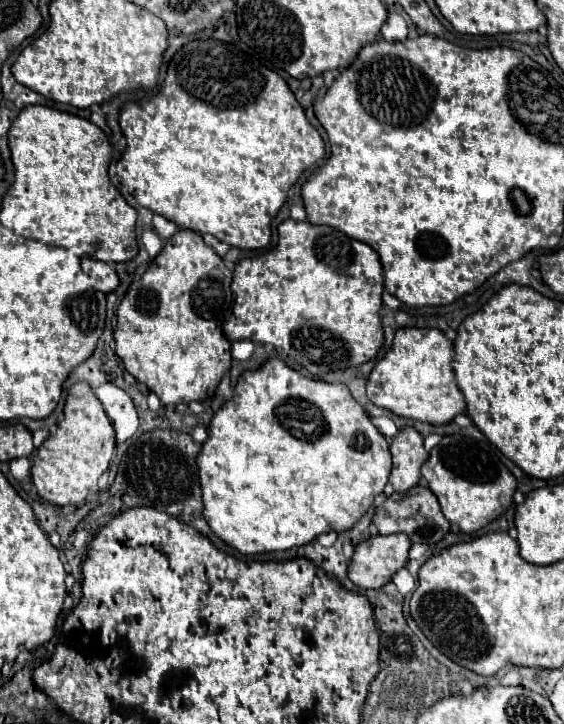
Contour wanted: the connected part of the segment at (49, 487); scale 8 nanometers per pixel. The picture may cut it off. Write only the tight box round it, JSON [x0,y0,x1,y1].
[30,382,116,506]

